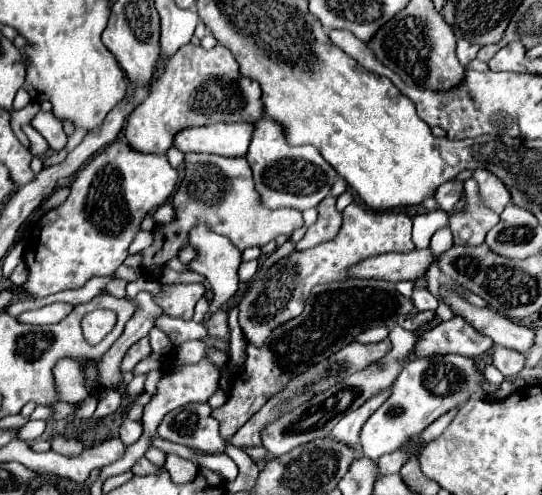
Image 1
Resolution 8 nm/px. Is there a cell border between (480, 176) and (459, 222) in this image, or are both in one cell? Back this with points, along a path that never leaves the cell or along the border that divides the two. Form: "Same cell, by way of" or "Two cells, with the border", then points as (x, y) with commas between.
Two cells, with the border (473, 178), (478, 182), (479, 192), (485, 206), (499, 214)

